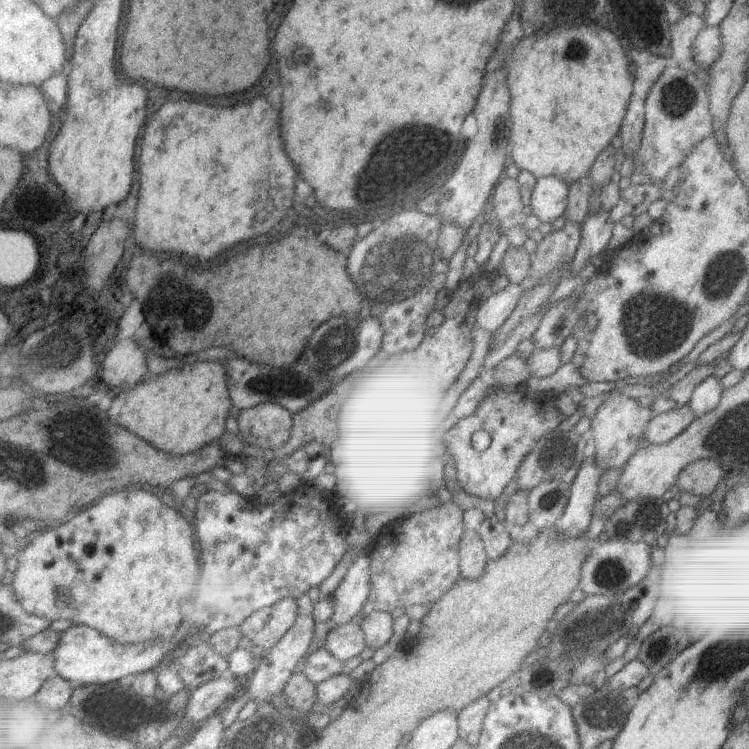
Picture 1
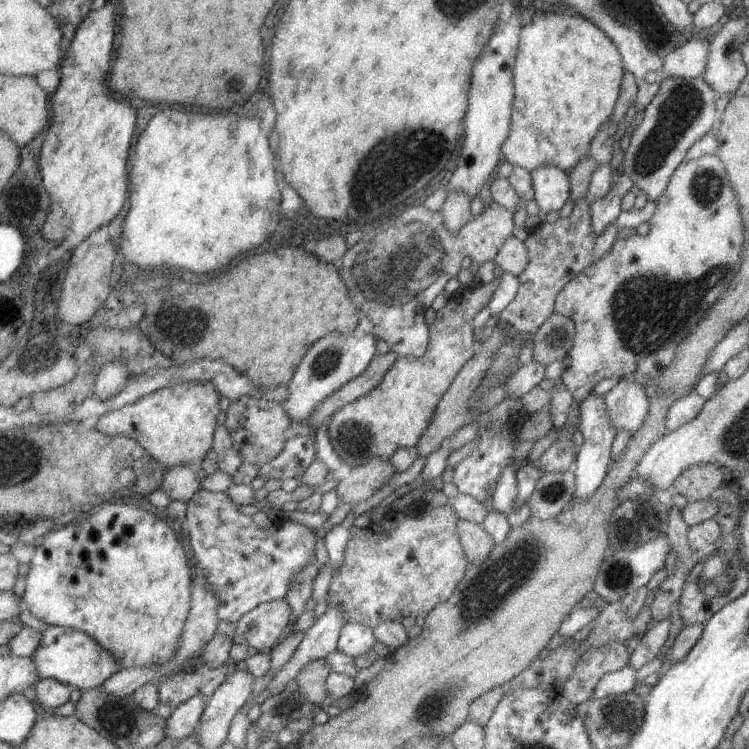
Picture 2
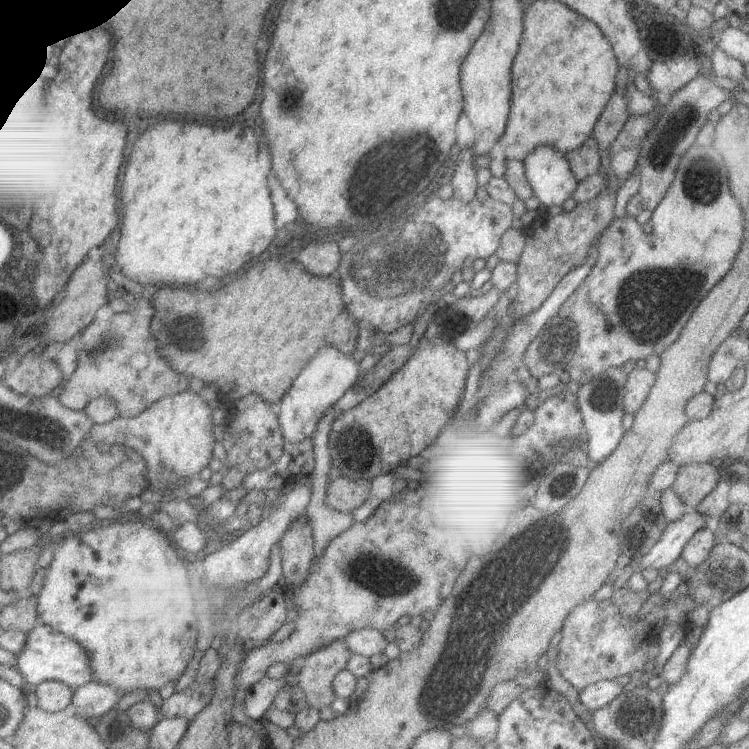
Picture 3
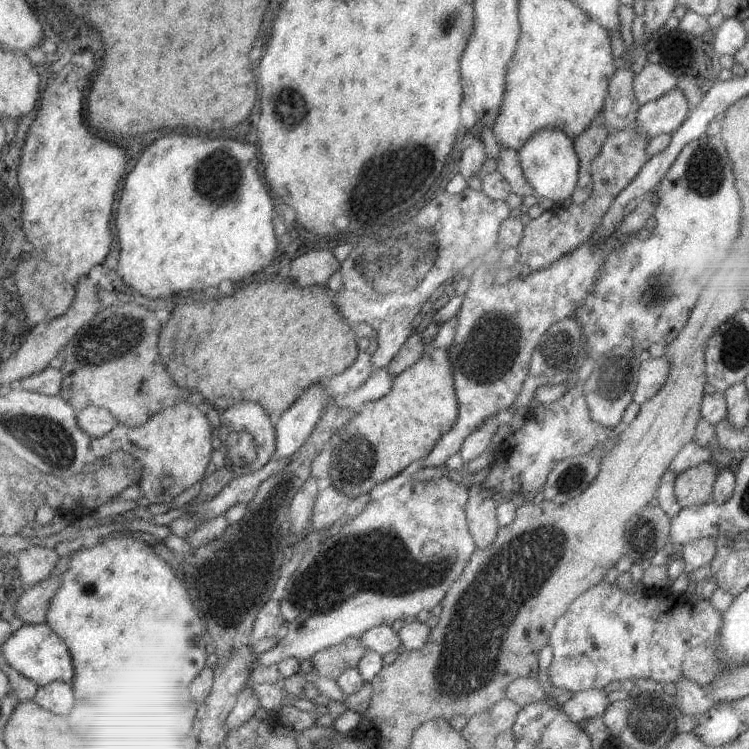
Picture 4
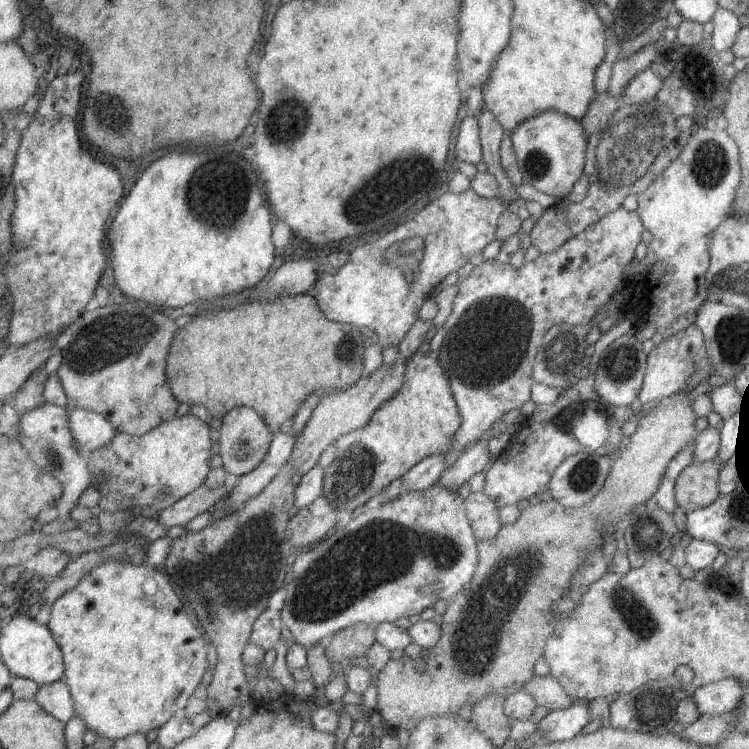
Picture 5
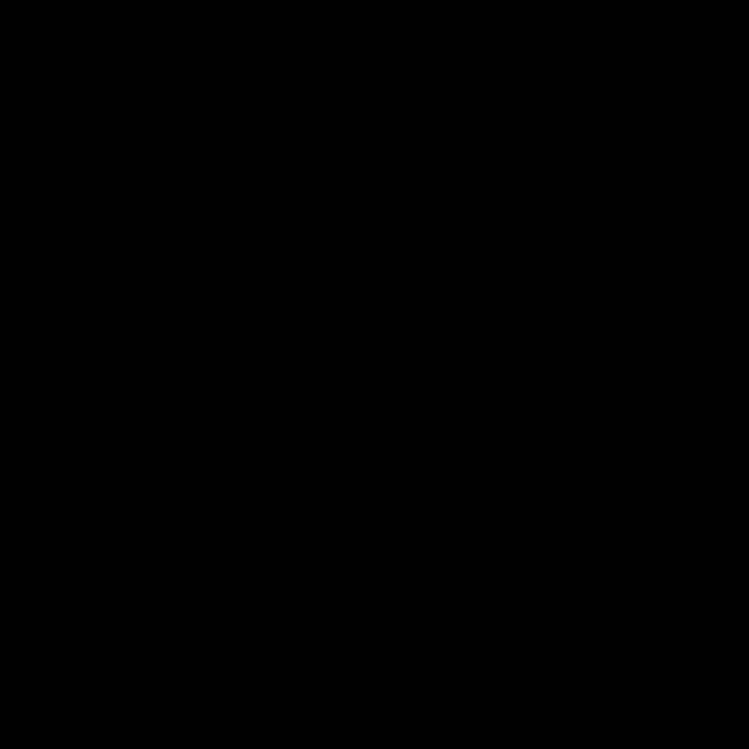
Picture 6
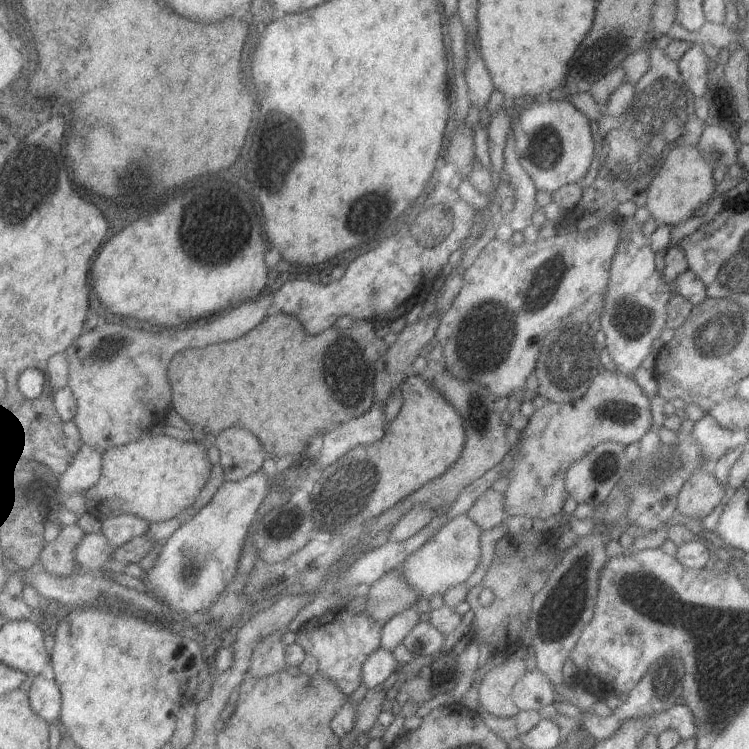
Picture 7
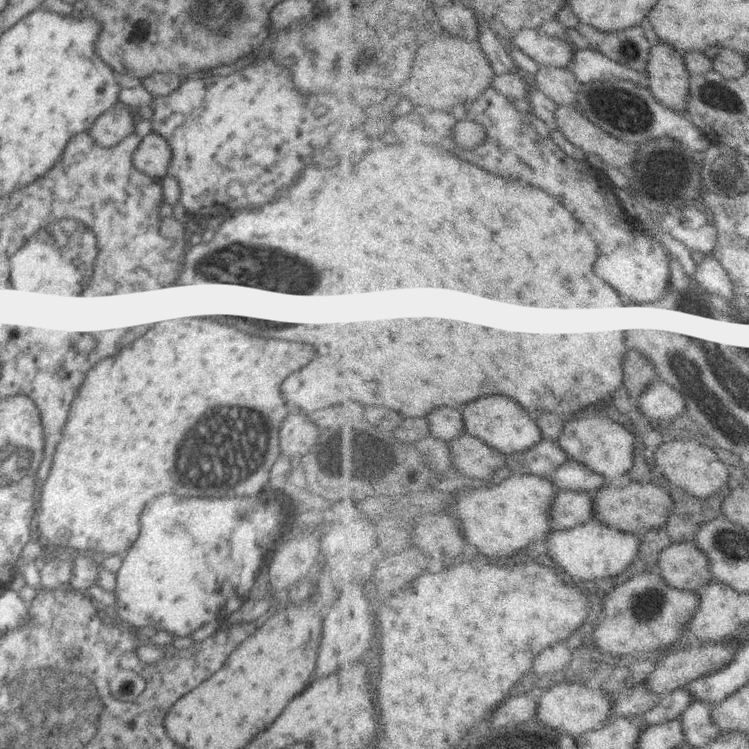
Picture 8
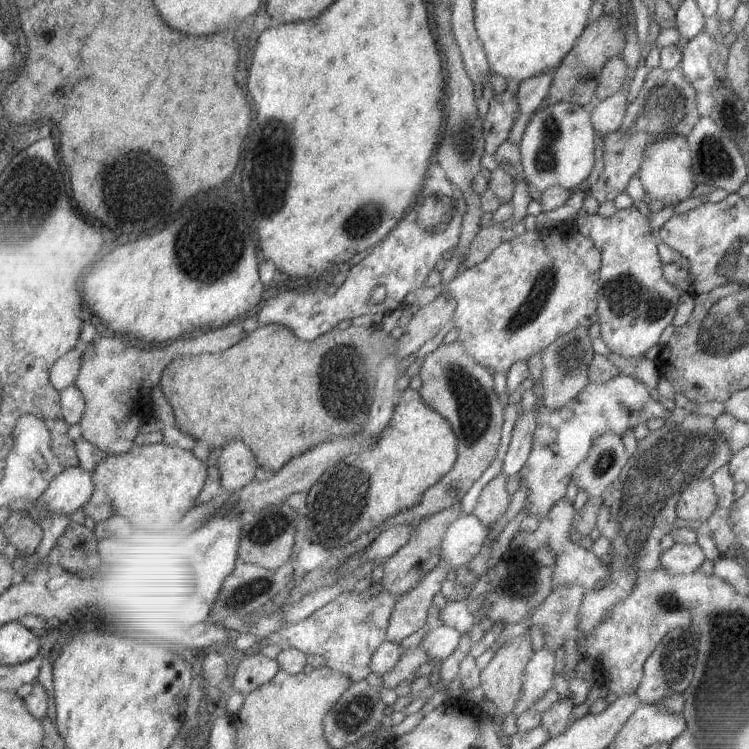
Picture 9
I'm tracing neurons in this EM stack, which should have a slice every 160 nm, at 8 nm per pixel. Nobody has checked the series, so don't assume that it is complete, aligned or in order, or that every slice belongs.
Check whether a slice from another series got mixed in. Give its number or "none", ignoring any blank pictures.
8

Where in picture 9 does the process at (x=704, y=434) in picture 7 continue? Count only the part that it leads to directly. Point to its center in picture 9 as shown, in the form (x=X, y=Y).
(x=738, y=434)

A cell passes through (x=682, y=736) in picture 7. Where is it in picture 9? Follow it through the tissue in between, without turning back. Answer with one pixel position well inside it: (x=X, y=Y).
(x=647, y=725)

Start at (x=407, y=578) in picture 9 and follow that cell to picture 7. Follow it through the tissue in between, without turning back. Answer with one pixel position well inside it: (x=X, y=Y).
(x=390, y=594)

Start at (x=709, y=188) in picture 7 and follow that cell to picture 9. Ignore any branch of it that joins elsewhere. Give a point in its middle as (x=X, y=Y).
(x=665, y=172)

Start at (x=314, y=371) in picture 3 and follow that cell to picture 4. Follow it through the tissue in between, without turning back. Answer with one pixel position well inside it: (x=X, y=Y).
(x=296, y=423)

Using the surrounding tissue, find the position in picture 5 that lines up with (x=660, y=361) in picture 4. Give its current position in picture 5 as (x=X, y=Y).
(x=660, y=361)

